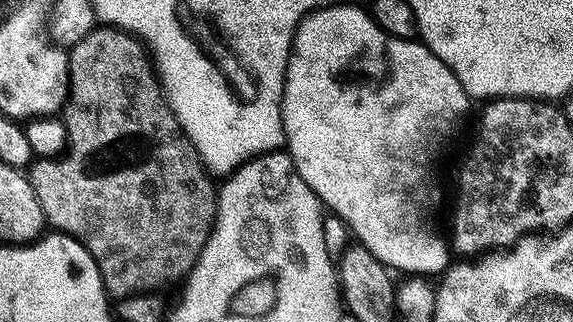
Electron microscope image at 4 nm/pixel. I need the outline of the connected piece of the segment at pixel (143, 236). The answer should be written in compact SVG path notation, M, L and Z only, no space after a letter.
M99 27L92 35L88 35L88 39L73 46L69 50L69 55L70 100L66 102L64 110L69 146L65 153L57 159L35 160L28 169L30 182L36 191L36 199L40 199L40 207L44 207L47 226L51 230L65 233L66 236L76 239L90 252L92 259L96 259L96 267L100 267L100 275L107 294L115 302L121 303L130 300L131 297L162 291L158 289L164 288L165 285L174 285L177 281L185 282L190 272L197 267L198 260L217 223L220 189L217 184L214 186L215 178L207 169L206 164L202 162L202 156L198 154L196 147L188 139L188 135L182 129L182 124L179 123L169 101L166 100L166 90L162 88L150 51L143 42L123 29Z

